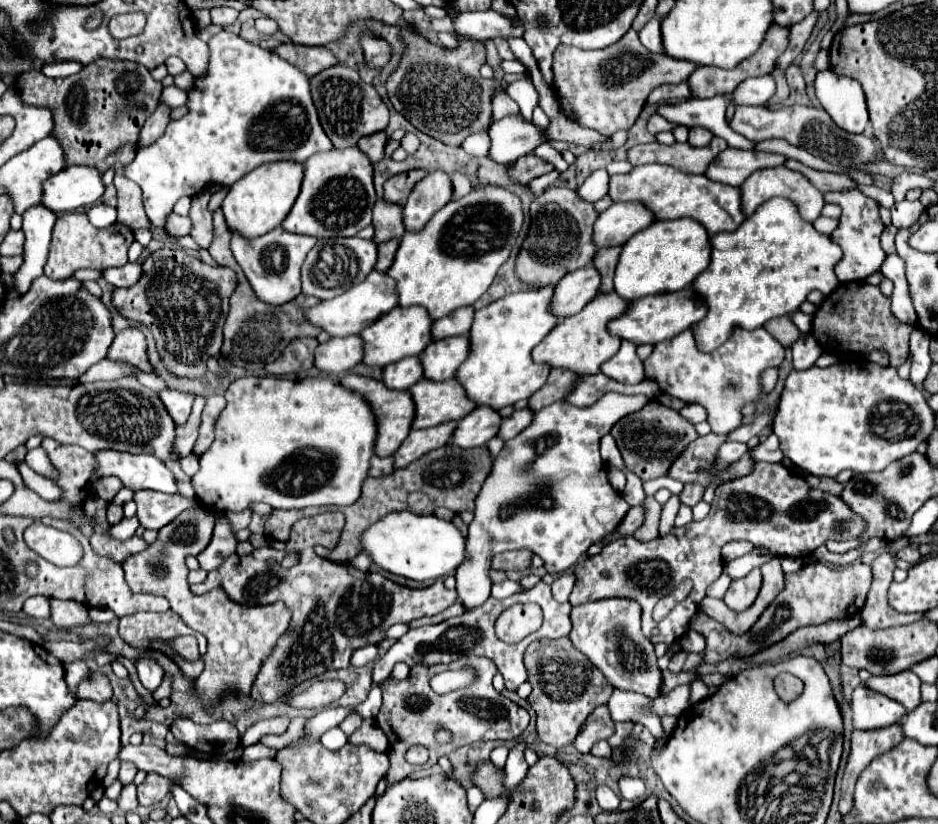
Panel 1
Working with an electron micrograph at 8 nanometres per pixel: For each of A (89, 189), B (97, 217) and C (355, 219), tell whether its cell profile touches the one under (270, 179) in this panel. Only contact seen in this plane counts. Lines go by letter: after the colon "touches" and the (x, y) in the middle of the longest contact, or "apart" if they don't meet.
A: apart
B: apart
C: touches (297, 196)

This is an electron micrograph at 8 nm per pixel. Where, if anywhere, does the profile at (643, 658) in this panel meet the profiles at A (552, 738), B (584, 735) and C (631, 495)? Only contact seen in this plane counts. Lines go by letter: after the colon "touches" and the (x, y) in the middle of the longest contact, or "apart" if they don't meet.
A: touches (590, 662)
B: apart
C: apart

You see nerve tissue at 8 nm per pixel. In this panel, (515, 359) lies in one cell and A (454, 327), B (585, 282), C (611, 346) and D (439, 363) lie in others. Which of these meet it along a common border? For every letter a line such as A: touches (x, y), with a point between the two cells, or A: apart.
A: touches (472, 322)
B: touches (552, 303)
C: touches (537, 344)
D: touches (467, 356)

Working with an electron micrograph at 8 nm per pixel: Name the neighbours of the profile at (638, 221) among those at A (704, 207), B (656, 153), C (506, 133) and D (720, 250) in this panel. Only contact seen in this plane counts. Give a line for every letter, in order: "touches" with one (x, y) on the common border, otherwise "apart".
A: touches (640, 202)
B: apart
C: apart
D: apart

